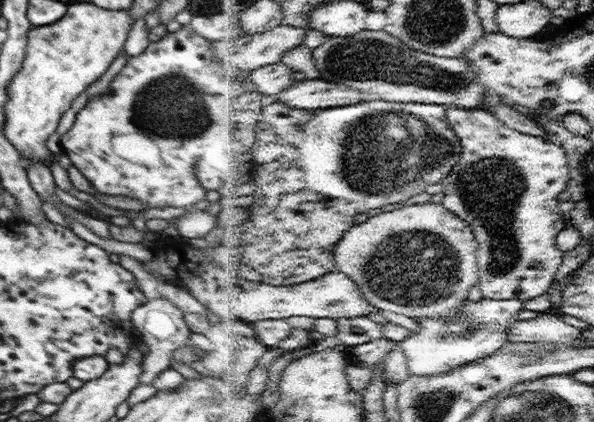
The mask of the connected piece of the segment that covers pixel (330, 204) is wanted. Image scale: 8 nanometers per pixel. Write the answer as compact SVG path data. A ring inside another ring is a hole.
M273 98L267 102L267 106L263 111L257 135L257 143L243 157L233 162L238 170L239 177L239 189L233 197L246 212L243 222L239 223L239 227L235 227L237 235L240 236L240 251L236 253L236 259L241 264L241 268L247 273L258 277L263 283L277 286L299 285L334 273L337 270L335 250L343 237L346 236L346 233L355 227L357 215L367 213L371 209L380 209L380 207L385 207L385 205L403 204L404 201L409 201L409 198L414 195L425 192L431 185L442 184L442 181L454 171L455 166L462 160L464 152L462 138L458 136L454 127L451 126L450 108L445 104L399 103L368 99L363 103L343 106L343 109L329 108L309 111L307 109L297 109L283 100ZM251 163L259 165L257 167L257 175L259 175L257 183L259 185L253 181L255 175L249 173L251 171Z

